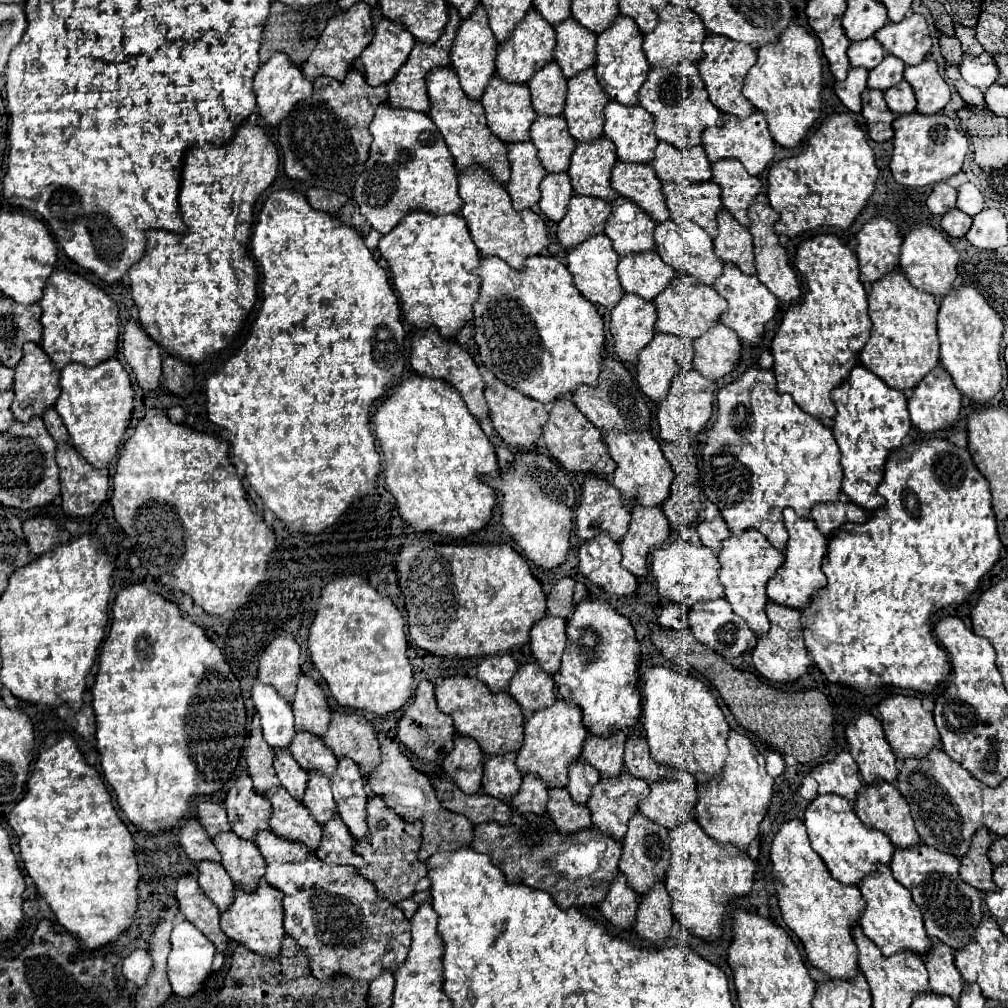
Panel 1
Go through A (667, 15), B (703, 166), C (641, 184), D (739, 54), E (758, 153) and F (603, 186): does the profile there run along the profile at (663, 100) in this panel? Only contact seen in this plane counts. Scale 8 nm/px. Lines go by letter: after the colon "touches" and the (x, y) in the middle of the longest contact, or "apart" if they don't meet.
A: touches (674, 63)
B: touches (678, 148)
C: apart
D: touches (706, 90)
E: touches (708, 128)
F: apart

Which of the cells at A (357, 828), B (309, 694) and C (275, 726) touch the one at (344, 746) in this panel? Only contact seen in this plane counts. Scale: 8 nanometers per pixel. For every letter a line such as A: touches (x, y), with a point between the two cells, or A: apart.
A: touches (356, 763)
B: touches (328, 724)
C: apart

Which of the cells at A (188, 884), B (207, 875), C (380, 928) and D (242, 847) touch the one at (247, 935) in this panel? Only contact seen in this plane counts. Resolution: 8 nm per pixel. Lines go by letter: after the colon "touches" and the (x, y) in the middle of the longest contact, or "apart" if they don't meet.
A: touches (223, 929)
B: touches (232, 901)
C: touches (281, 902)
D: touches (247, 891)

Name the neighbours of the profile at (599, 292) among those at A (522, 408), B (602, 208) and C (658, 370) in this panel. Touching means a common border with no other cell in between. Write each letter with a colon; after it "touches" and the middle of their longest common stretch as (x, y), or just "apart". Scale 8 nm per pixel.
A: apart
B: touches (585, 240)
C: apart

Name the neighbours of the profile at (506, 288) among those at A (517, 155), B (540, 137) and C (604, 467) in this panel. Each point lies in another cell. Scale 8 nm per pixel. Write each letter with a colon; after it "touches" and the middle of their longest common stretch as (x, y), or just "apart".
A: apart
B: apart
C: touches (559, 398)

